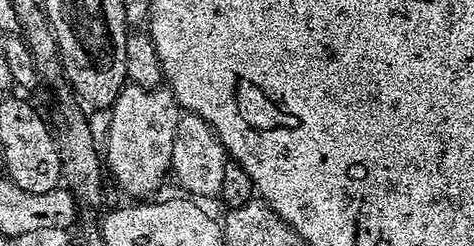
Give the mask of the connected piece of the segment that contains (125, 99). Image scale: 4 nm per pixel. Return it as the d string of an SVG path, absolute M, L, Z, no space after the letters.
M133 84L122 87L116 96L114 105L109 107L110 123L106 126L106 150L104 146L104 166L112 177L118 181L118 186L126 194L131 194L131 199L146 200L158 190L158 185L171 173L170 161L172 160L172 140L176 140L176 128L180 117L178 101L169 88L145 90Z

